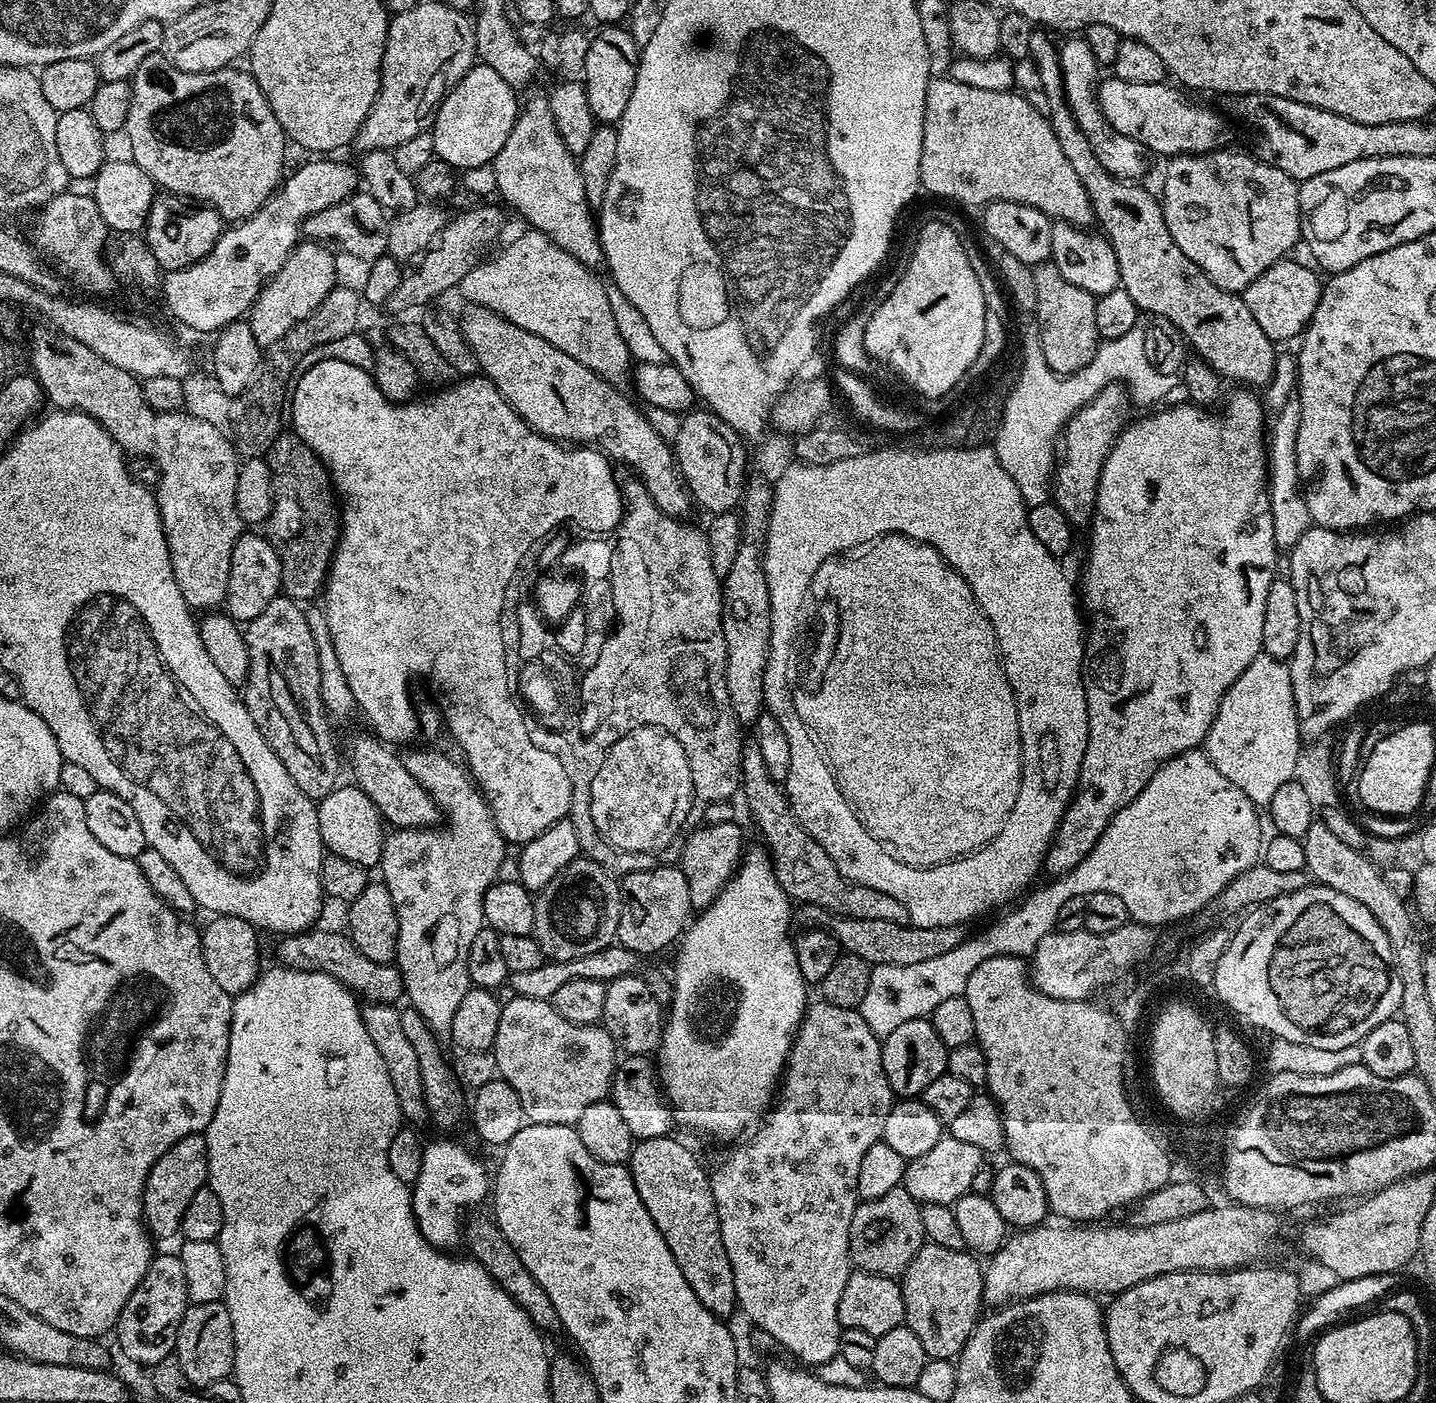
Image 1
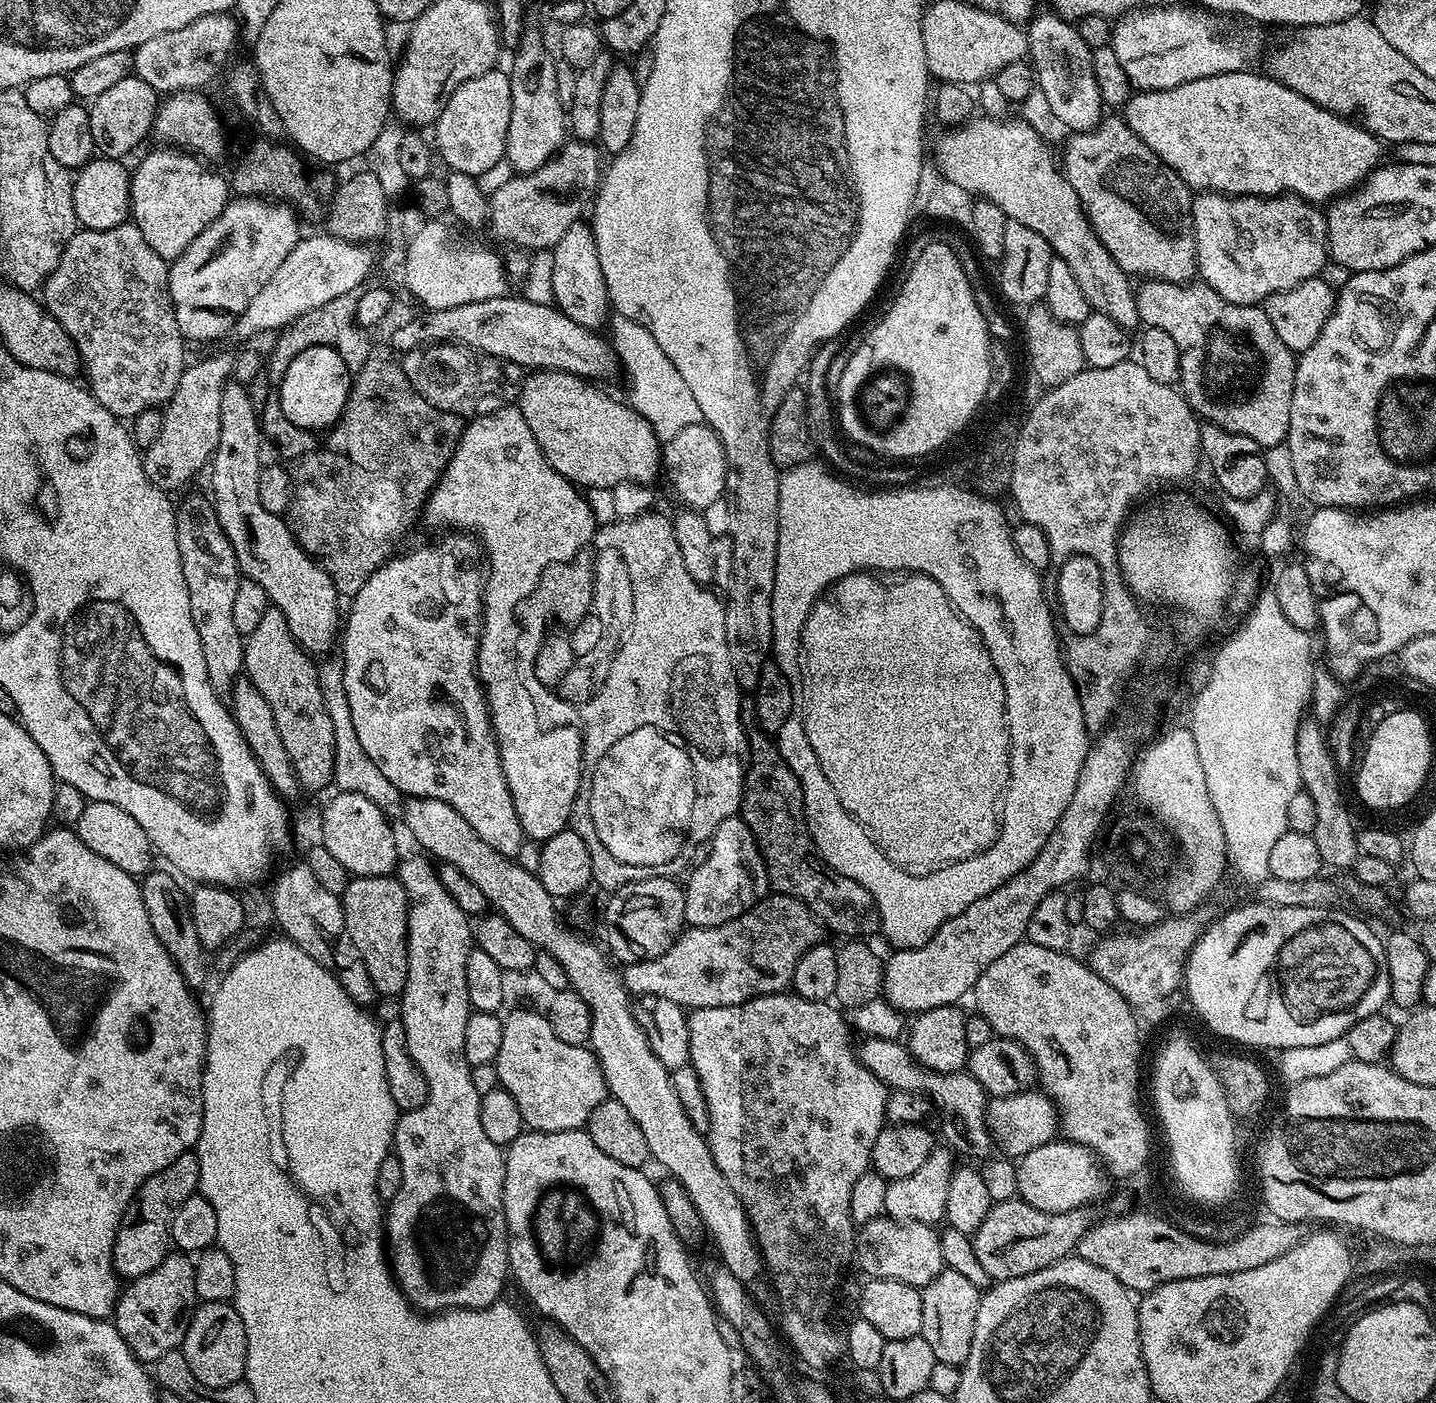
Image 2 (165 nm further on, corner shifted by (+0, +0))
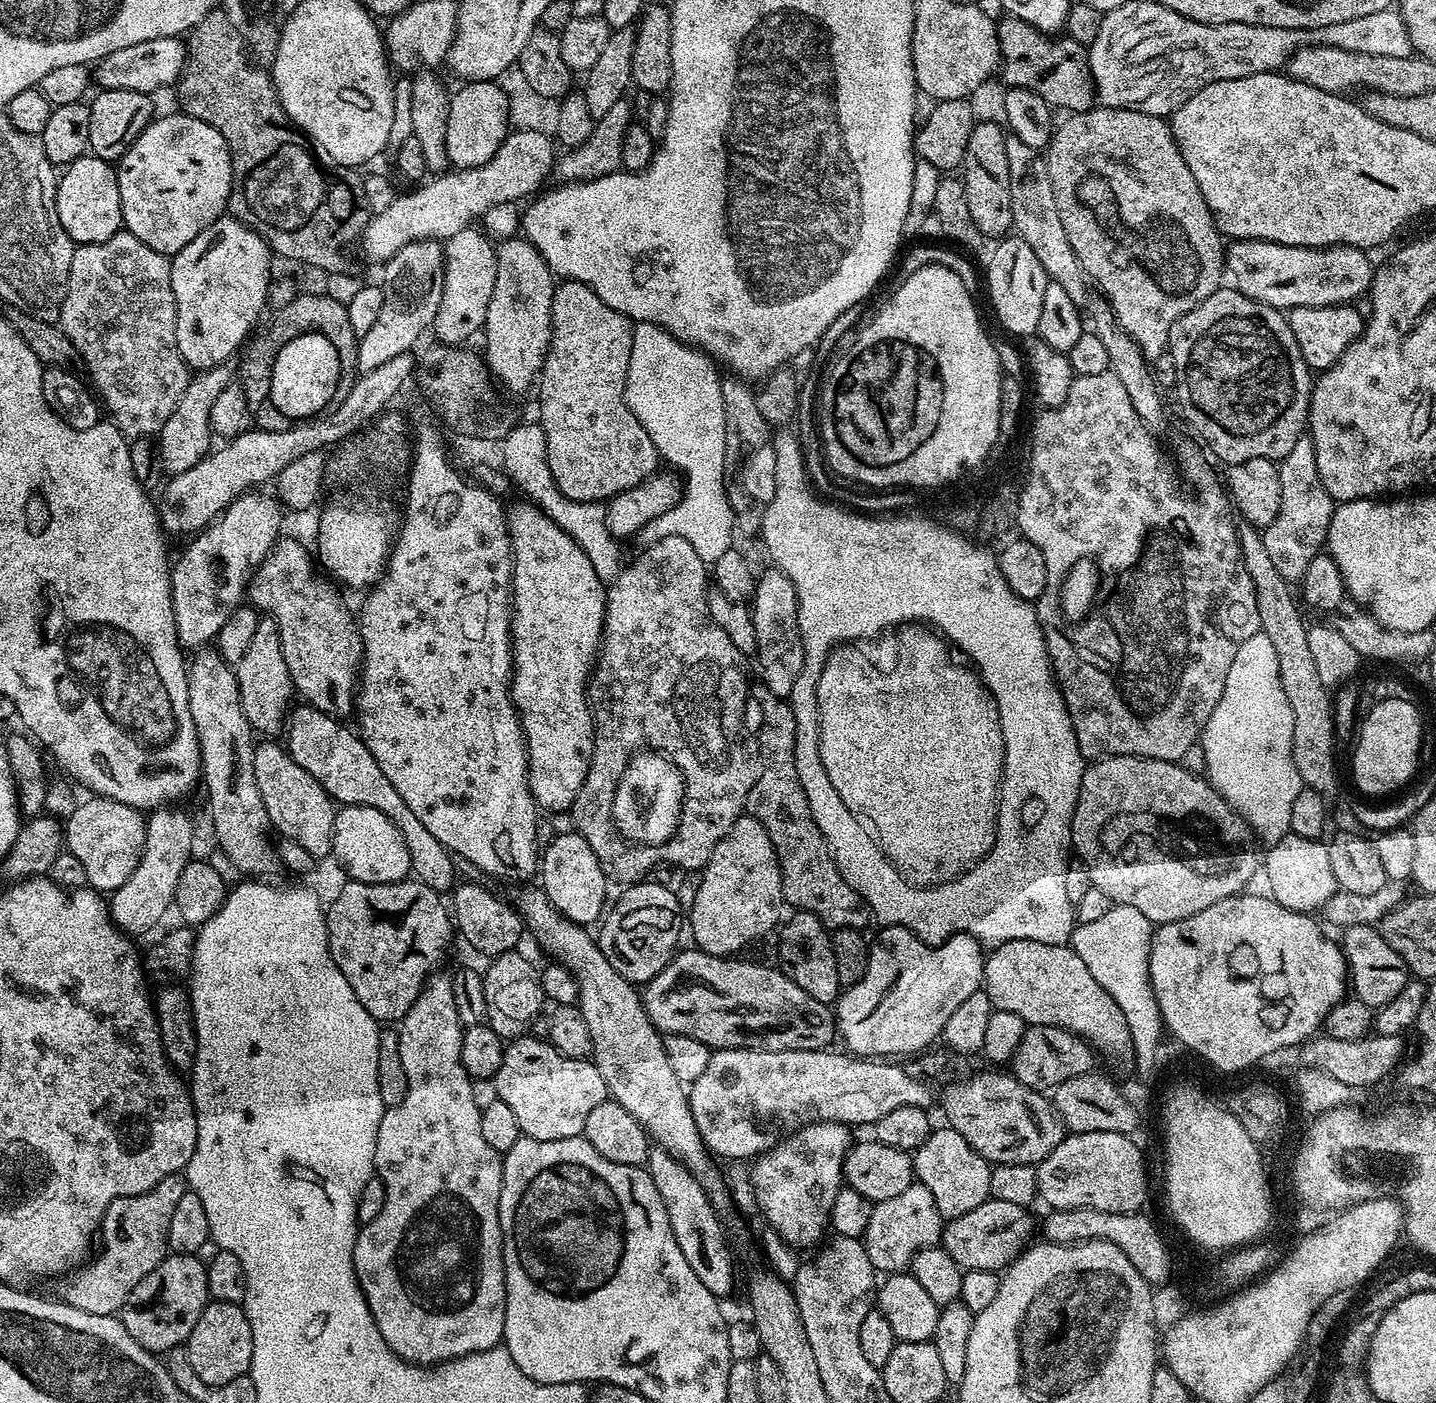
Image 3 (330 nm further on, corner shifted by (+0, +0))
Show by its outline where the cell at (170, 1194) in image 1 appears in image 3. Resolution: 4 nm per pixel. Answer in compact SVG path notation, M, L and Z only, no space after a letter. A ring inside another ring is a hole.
M177 1174L162 1178L158 1186L142 1194L110 1202L98 1229L101 1244L96 1261L87 1267L77 1267L63 1281L65 1284L60 1288L59 1299L78 1310L86 1310L86 1314L116 1316L123 1308L126 1298L130 1298L130 1290L134 1290L134 1286L138 1286L138 1282L142 1282L142 1278L146 1278L146 1274L150 1274L150 1270L154 1270L154 1266L158 1266L169 1255L170 1218L182 1199L182 1194L189 1191L185 1177Z

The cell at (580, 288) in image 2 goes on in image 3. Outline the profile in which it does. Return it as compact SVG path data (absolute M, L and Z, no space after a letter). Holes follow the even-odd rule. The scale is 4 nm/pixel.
M564 280L555 285L552 342L538 377L538 423L545 431L550 472L566 498L607 501L657 475L662 464L650 434L624 401L633 327L633 321L606 306L588 284Z

